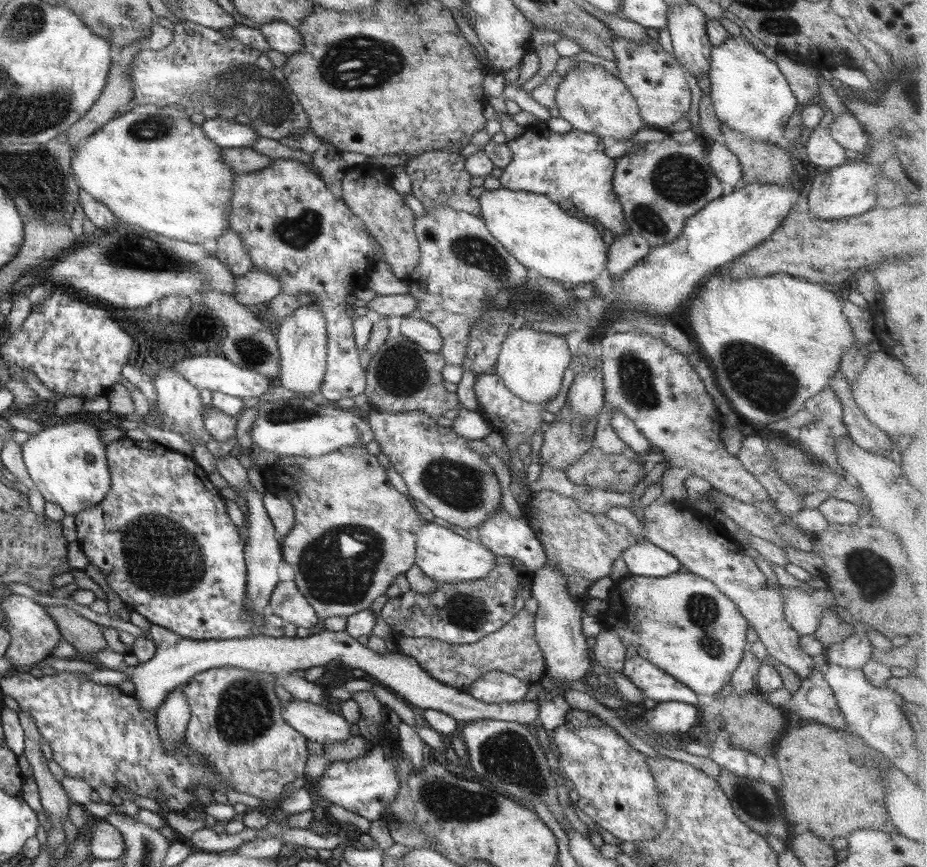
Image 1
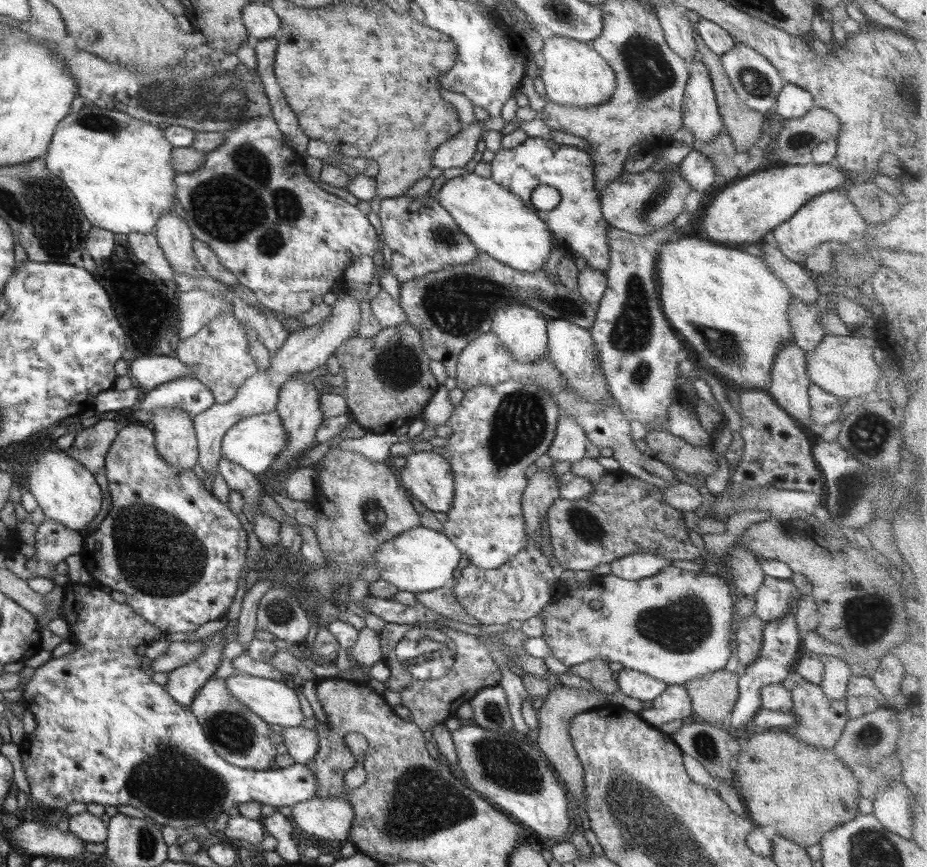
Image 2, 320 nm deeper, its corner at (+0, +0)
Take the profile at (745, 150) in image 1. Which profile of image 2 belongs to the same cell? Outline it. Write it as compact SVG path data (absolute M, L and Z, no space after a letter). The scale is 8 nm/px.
M697 34L694 37L694 42L697 44L698 57L706 65L709 77L712 81L717 107L719 108L720 116L722 117L725 131L732 137L732 140L738 147L737 152L748 152L752 146L756 146L756 141L762 134L762 122L764 121L763 114L752 110L743 100L736 94L735 88L732 86L731 80L728 78L723 64L720 60L720 55L712 52L703 38Z

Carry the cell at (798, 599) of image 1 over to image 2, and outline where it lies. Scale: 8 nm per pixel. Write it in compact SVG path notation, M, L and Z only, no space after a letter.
M764 575L754 597L754 612L765 623L782 618L791 609L792 602L802 595L804 594L801 594L790 580L778 580L778 578L773 576Z

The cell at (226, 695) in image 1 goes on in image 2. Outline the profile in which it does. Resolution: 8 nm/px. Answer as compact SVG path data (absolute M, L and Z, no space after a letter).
M210 678L198 690L189 708L209 736L214 750L226 762L246 770L265 771L276 768L274 756L279 753L275 749L276 746L270 741L271 731L268 723L255 716L254 713L250 713L250 709L228 693L226 679Z

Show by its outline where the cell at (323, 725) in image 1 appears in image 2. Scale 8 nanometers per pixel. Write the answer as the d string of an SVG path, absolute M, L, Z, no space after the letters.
M238 673L236 676L226 678L226 689L242 705L250 709L250 713L260 717L264 722L281 727L301 727L306 719L302 713L300 701L295 690L288 688L282 681L266 680L256 676L249 676L245 673Z

